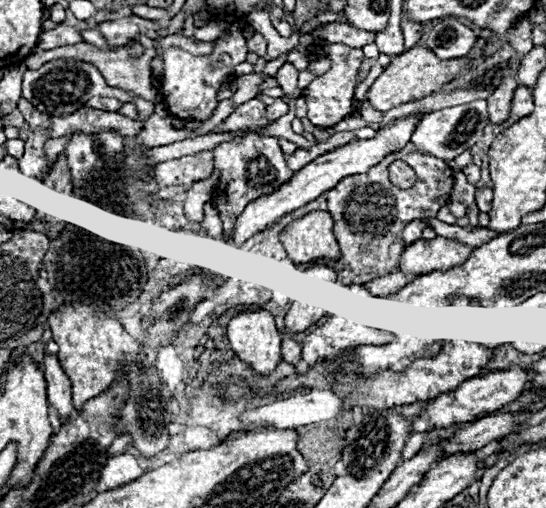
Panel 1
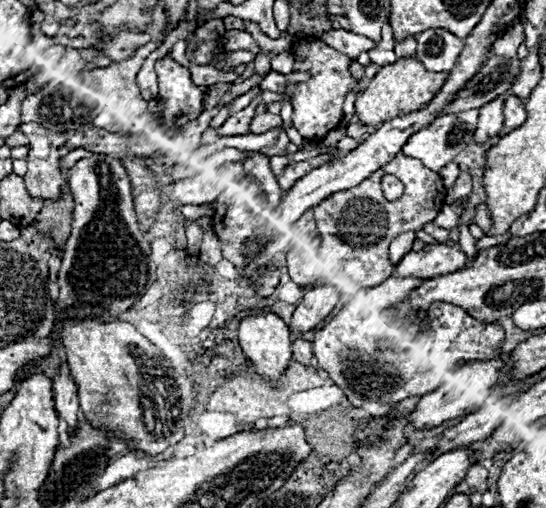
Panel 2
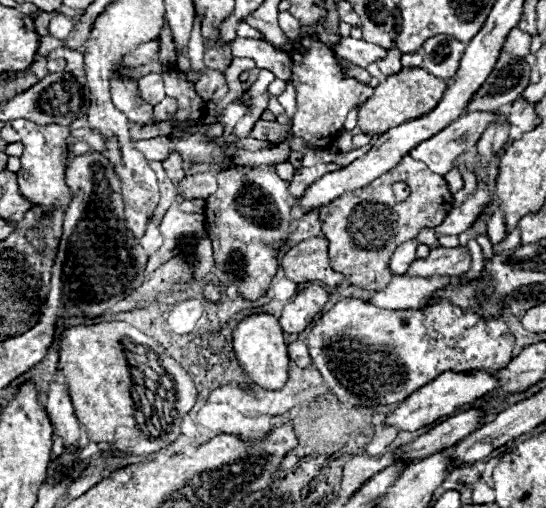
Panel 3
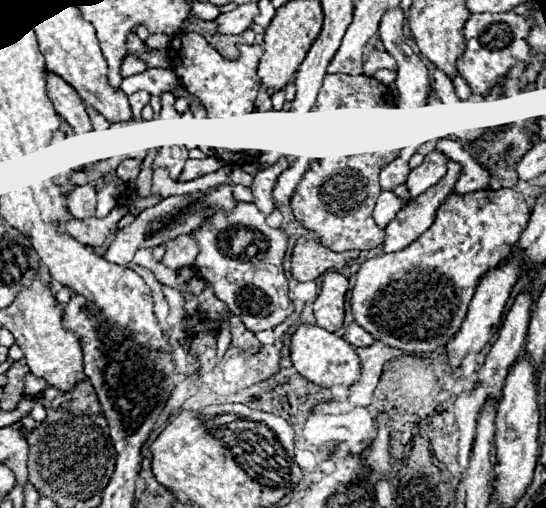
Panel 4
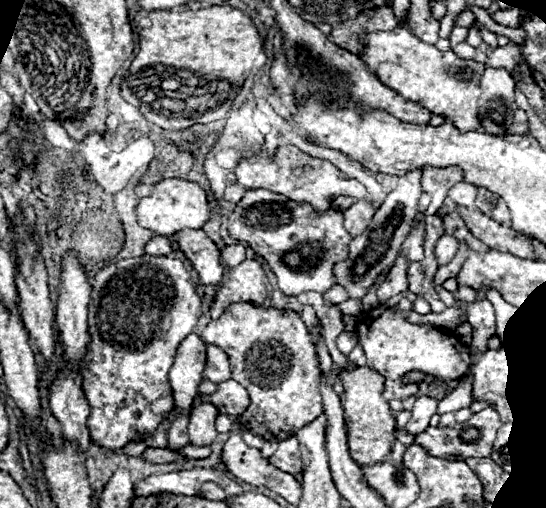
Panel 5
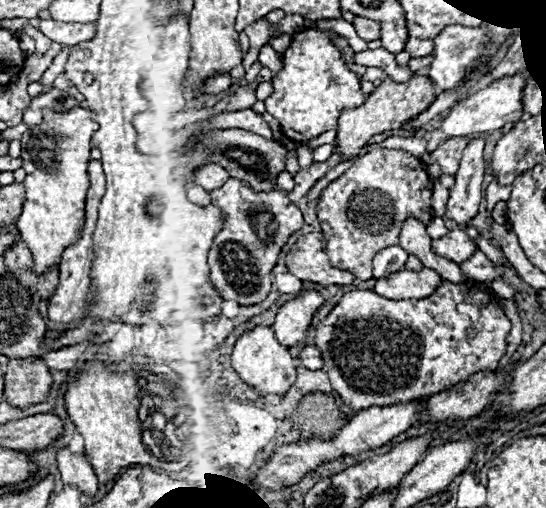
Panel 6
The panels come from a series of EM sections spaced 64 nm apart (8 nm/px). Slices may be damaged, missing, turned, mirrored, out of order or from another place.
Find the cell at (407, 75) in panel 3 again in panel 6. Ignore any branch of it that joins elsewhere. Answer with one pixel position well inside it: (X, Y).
(390, 107)

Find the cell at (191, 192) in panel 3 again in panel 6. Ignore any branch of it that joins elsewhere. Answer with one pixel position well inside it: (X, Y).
(212, 176)

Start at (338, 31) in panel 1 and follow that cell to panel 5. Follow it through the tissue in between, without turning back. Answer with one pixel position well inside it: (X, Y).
(423, 408)

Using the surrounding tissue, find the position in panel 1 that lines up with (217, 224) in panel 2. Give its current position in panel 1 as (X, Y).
(214, 202)

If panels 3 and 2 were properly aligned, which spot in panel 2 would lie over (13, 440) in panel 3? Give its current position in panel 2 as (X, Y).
(20, 445)

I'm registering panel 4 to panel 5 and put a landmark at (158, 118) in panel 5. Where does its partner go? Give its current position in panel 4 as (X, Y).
(289, 441)

